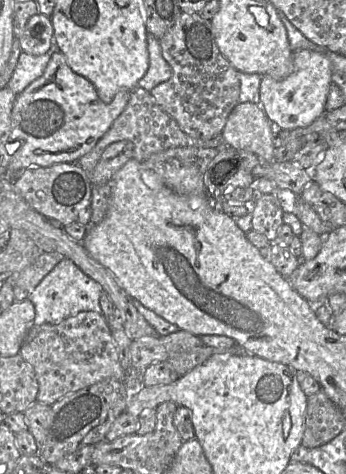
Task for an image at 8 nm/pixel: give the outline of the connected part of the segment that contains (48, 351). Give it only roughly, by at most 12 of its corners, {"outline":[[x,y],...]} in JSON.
{"outline":[[107,319],[34,326],[20,349],[37,402],[123,382]]}

